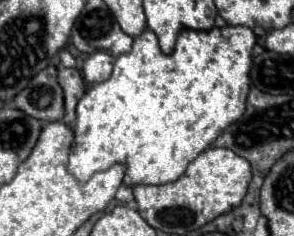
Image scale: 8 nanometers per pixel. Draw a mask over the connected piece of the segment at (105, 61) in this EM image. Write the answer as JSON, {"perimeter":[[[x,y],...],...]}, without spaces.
{"perimeter":[[[95,51],[93,55],[89,55],[83,63],[83,77],[87,83],[101,83],[105,81],[111,71],[113,71],[113,63],[115,57],[105,53],[105,51]]]}

